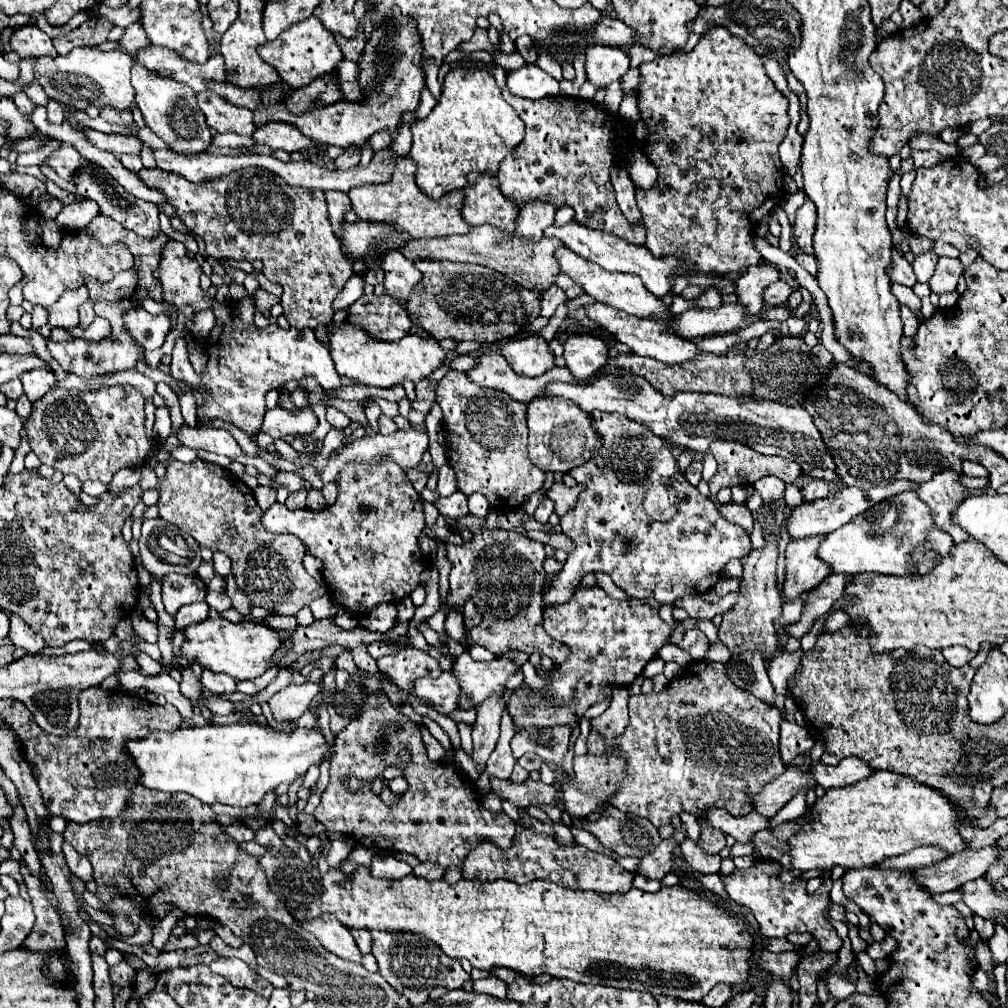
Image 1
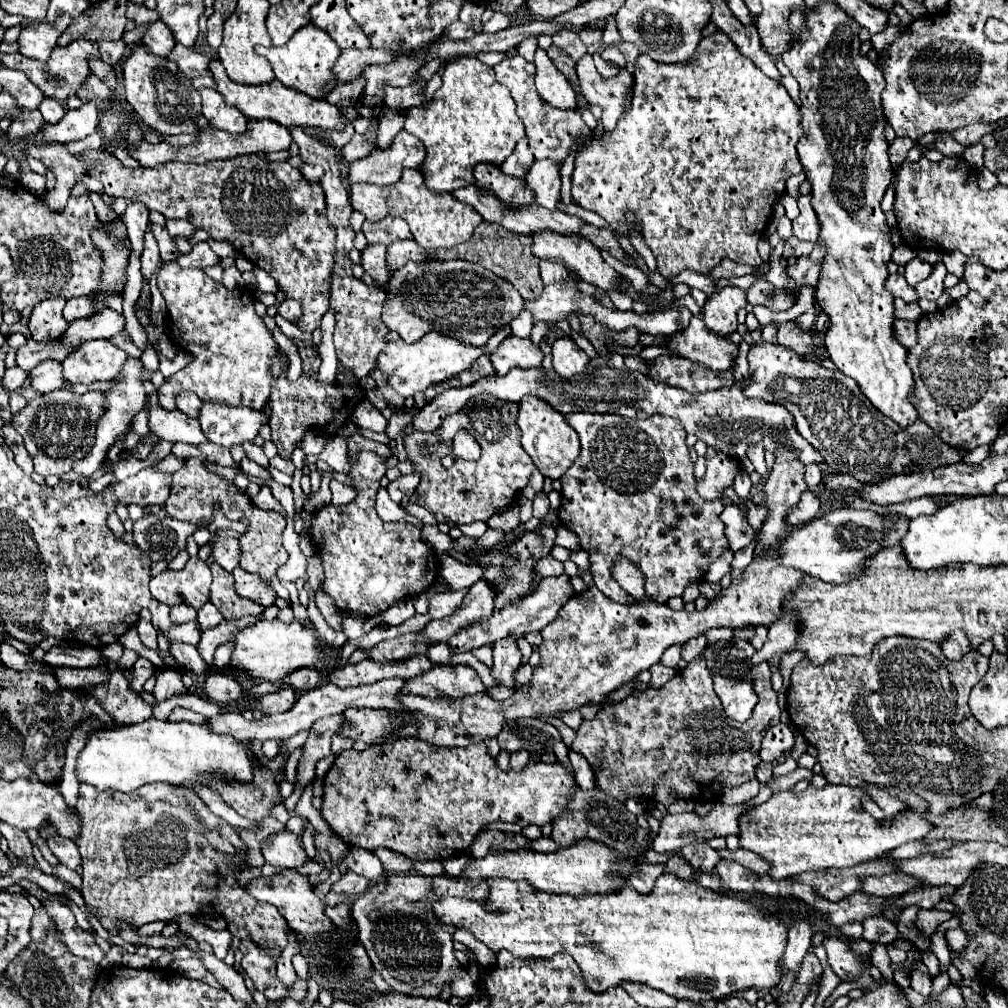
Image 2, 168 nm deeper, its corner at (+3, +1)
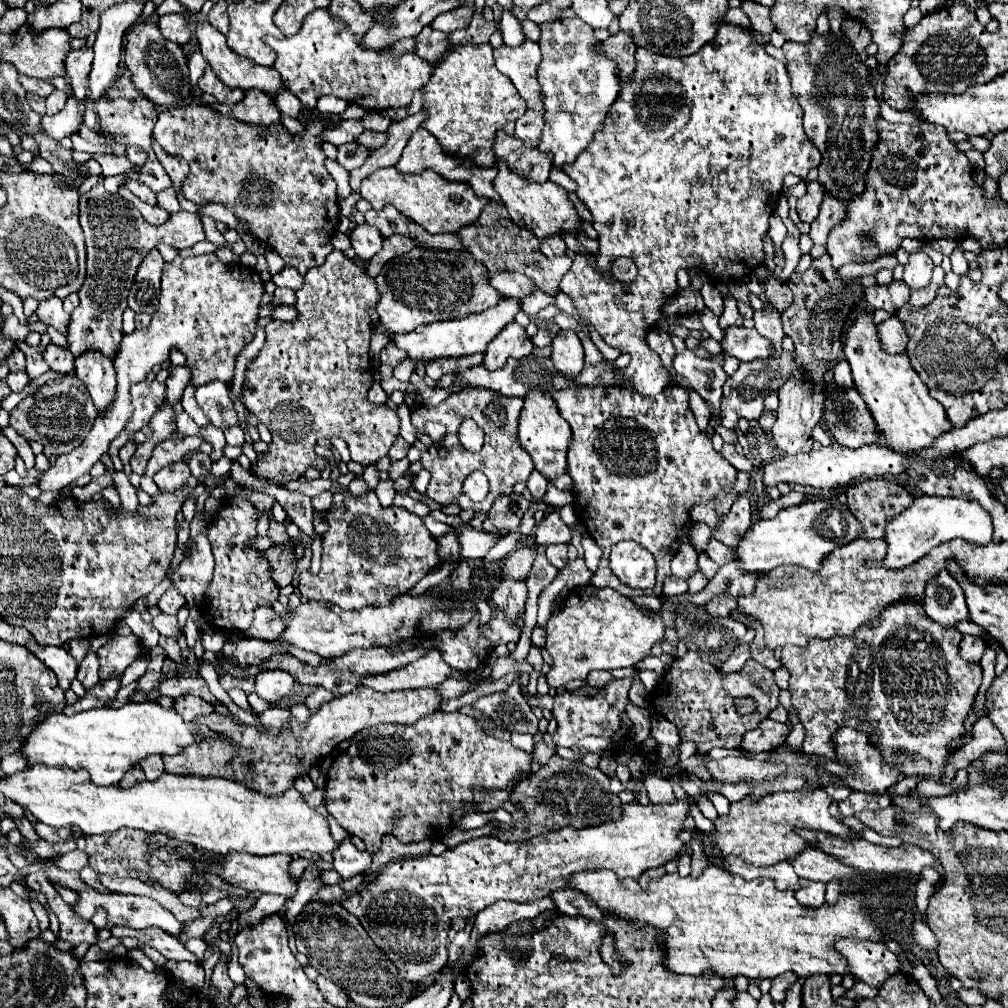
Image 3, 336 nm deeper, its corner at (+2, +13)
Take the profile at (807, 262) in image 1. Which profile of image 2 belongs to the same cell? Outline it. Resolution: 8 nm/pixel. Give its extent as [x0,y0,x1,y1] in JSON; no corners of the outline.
[784,236,814,258]

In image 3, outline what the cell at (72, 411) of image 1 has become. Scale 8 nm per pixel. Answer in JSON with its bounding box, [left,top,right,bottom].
[9,376,95,458]

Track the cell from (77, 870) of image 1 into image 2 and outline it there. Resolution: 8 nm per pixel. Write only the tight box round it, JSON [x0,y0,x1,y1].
[46,836,80,870]

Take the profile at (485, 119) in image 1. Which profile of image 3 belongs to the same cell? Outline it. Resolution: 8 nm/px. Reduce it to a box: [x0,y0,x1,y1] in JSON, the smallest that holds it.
[421,44,525,166]

